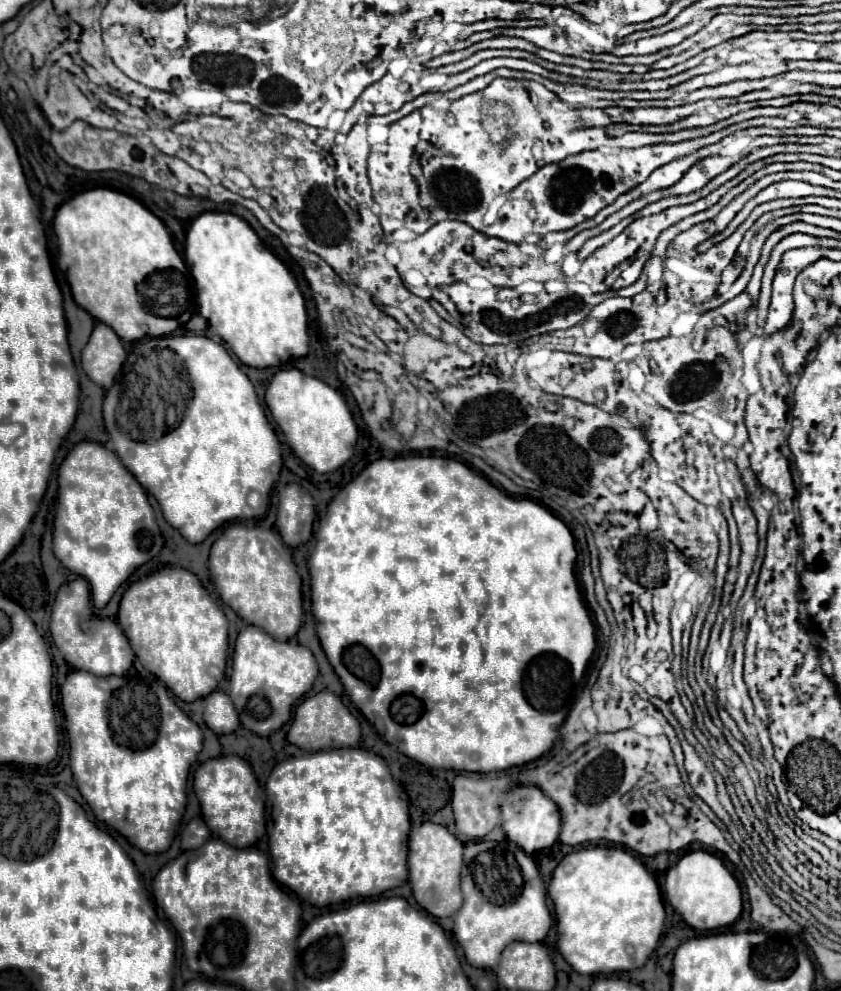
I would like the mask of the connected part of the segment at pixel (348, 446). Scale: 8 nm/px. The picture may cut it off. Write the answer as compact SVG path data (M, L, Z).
M281 369L271 379L265 403L275 423L285 433L285 441L295 455L315 469L317 473L329 473L343 467L353 456L357 443L357 426L342 393L311 377L299 369Z

